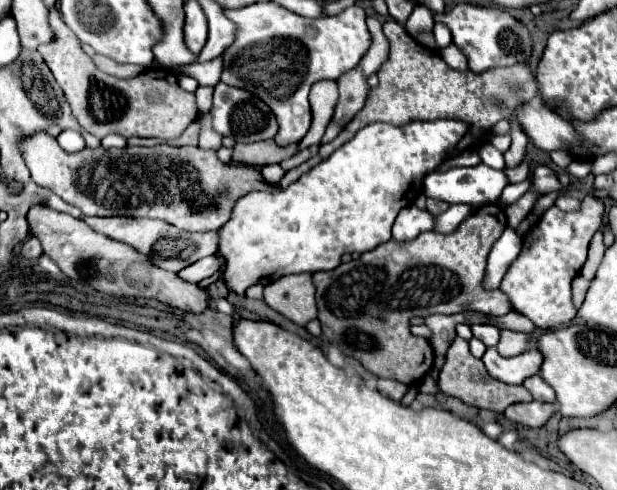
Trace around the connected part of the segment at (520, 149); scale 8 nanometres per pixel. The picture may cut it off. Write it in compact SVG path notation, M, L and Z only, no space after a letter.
M517 124L511 126L511 138L513 138L513 144L511 144L511 148L505 152L505 164L507 164L507 168L519 166L519 164L523 162L523 158L525 158L525 146L527 146L527 142L529 142L529 140L525 138L525 134L519 130Z

